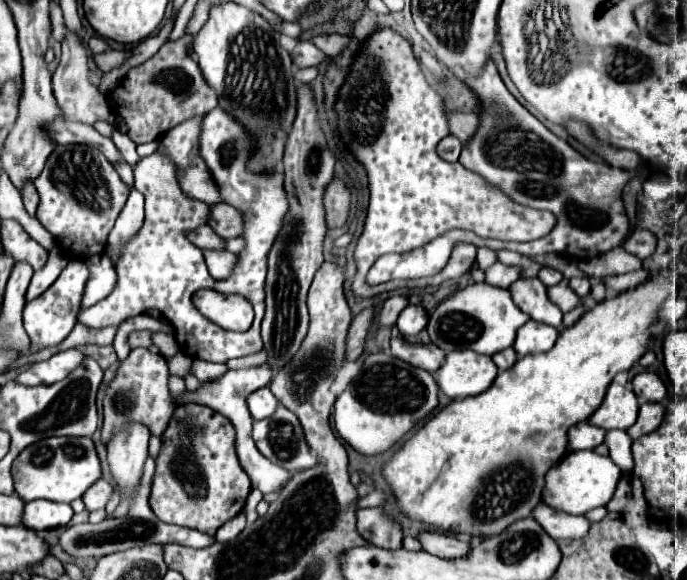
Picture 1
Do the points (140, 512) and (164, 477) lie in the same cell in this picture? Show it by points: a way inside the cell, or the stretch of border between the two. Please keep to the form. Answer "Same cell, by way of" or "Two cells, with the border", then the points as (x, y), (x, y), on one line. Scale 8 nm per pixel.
Two cells, with the border (154, 459), (155, 471), (149, 496), (149, 506), (155, 513), (155, 516), (161, 522), (166, 522), (167, 524), (194, 528), (205, 534), (215, 535)

